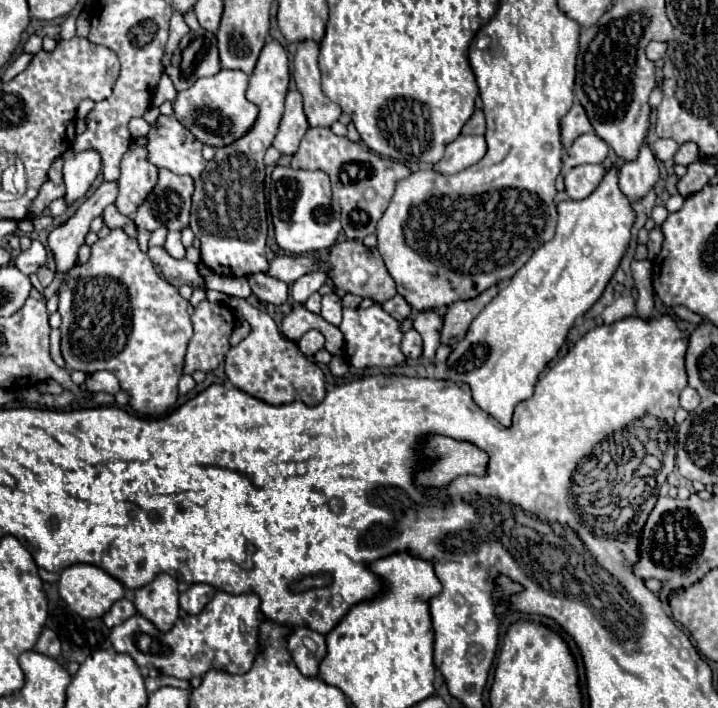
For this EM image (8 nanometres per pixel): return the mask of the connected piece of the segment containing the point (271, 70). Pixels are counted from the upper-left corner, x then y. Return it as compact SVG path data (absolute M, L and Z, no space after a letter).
M268 40L260 52L256 70L250 76L246 90L246 98L258 106L258 118L254 126L236 142L216 148L216 156L206 162L206 170L200 174L200 178L196 178L190 228L202 242L202 262L216 274L248 276L268 270L264 244L254 242L266 242L268 218L264 198L264 152L272 144L280 126L288 82L290 72L286 50L276 40Z

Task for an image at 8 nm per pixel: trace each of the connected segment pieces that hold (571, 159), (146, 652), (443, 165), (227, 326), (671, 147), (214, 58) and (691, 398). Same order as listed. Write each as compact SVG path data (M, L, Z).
M596 134L578 136L572 146L566 150L564 166L574 168L580 164L600 164L608 154L608 144Z
M218 592L200 614L188 614L178 618L172 630L160 632L150 620L140 614L128 618L120 626L114 626L110 640L116 652L132 656L132 660L144 668L152 666L162 674L174 678L204 676L208 670L220 670L226 674L246 674L256 656L260 654L260 624L264 622L260 610L260 598L256 594L228 594Z
M458 136L456 142L446 146L446 154L434 164L438 174L456 174L472 164L476 164L486 154L484 136Z
M202 300L192 314L194 336L188 342L186 358L184 358L184 374L192 374L194 370L212 372L226 356L230 344L228 338L236 326L234 314L230 308L220 304L210 304Z
M658 138L652 146L652 152L656 154L656 158L660 158L662 162L666 160L672 160L674 152L678 150L678 144L674 140L664 140L664 138Z
M190 30L180 40L180 46L174 52L172 62L166 68L176 90L186 90L188 86L192 86L192 82L196 82L196 78L212 76L218 70L220 62L218 62L216 36L206 30L196 32Z
M686 386L686 388L682 390L682 394L680 394L680 406L682 406L684 410L692 412L692 410L696 410L698 404L700 404L700 396L696 394L696 390L692 390L690 386Z

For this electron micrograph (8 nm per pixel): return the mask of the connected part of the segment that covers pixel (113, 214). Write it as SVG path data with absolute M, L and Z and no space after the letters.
M110 204L106 210L104 210L104 214L102 214L102 218L104 218L104 224L108 226L108 228L122 228L130 238L136 238L136 226L134 226L134 222L128 218L128 216L122 216L118 210L116 210L116 206L114 204Z

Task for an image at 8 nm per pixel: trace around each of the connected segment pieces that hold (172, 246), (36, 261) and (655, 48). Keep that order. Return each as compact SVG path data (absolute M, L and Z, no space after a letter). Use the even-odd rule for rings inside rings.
M168 232L168 238L166 238L164 248L166 248L166 252L168 252L172 258L178 258L178 260L186 258L186 250L184 250L184 246L182 246L182 242L180 242L180 232Z
M32 242L32 246L26 252L20 252L14 260L14 266L24 272L24 274L32 274L36 272L40 266L44 266L46 262L46 248L42 242Z
M650 42L650 44L646 46L646 56L648 56L648 60L652 60L652 62L660 60L664 54L666 54L666 44L664 44L664 42Z

